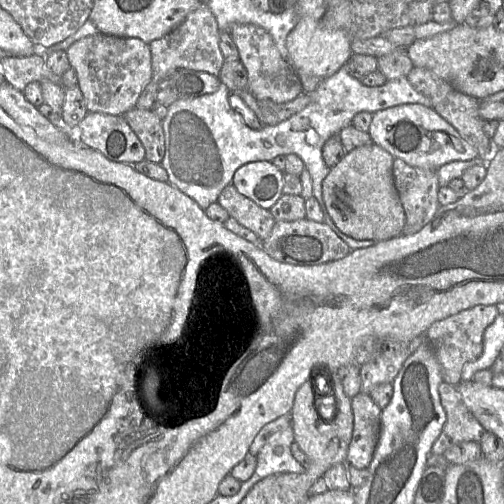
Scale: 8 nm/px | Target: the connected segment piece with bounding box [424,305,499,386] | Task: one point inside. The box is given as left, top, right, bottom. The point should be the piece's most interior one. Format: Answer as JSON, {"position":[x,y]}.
{"position":[456,340]}

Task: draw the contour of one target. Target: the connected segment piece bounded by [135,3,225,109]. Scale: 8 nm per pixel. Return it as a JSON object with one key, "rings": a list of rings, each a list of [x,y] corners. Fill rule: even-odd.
{"rings":[[[202,3],[170,33],[150,42],[148,45],[151,53],[152,79],[142,91],[135,107],[151,109],[156,102],[159,83],[179,69],[203,71],[218,77],[225,60],[219,47],[219,34],[213,13],[206,3]]]}

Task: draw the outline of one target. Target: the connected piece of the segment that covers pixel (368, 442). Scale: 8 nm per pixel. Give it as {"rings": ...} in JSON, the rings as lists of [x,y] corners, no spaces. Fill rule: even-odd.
{"rings":[[[362,392],[351,399],[353,433],[346,464],[357,469],[368,469],[376,449],[382,410],[370,395]]]}

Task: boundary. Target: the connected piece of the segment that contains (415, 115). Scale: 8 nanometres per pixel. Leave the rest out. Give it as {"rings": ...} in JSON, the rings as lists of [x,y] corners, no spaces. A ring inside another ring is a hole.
{"rings":[[[401,104],[372,114],[368,133],[373,142],[413,167],[439,169],[448,162],[478,157],[478,149],[468,143],[433,107]]]}

